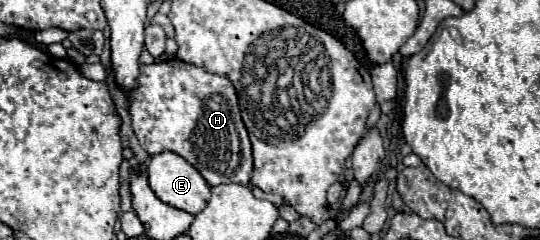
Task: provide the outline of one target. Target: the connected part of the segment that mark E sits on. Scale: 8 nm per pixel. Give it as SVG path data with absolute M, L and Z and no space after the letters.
M160 152L160 154L152 156L152 160L146 168L146 174L148 174L148 184L150 184L152 192L162 202L166 202L174 208L180 208L190 214L198 214L200 210L206 208L206 204L210 200L210 186L202 178L202 174L190 162L186 162L182 156L178 156L174 152Z

